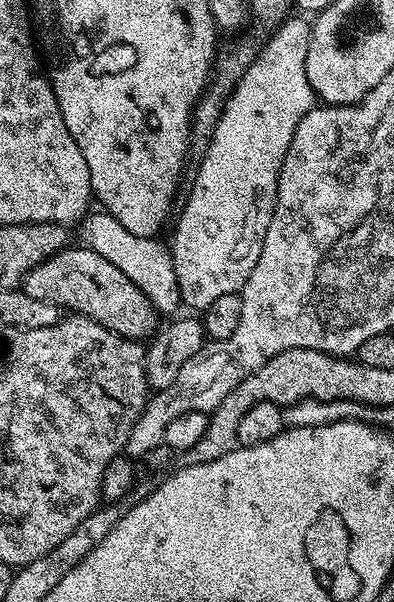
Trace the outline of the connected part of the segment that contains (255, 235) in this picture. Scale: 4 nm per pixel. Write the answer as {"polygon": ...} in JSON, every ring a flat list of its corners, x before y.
{"polygon":[[289,16,285,18,275,30,271,31,269,38,272,39,265,46,261,45,259,47,256,60,248,65,248,71,240,77,240,82,237,84,236,89,228,97,228,105,225,106,222,116,218,120,216,131,208,145,208,151,204,153,204,159,198,164,197,170,200,171,197,172,196,179,192,182,192,191,189,192,188,199,184,202,184,211,181,212,180,219,176,222,176,231,172,234,172,242,170,241,172,263,178,276,180,301,185,307,188,305,192,309,189,311,202,312,210,304,214,304,214,300,218,300,218,296,239,294,244,289,250,272,254,272,254,264,258,264,258,256,262,252,262,244,266,240,266,228,270,228,270,220,276,207,276,185,280,175,280,165,290,148,290,140,294,136,302,116,306,116,306,112,310,112,314,105,314,95,310,88,310,80,306,76,306,52,309,44,312,43,312,27,309,19,296,17]]}

